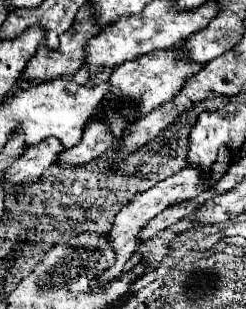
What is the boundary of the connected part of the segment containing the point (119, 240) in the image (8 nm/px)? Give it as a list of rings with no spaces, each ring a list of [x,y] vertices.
[[[224,151],[224,153],[218,157],[218,161],[214,163],[214,167],[212,167],[212,177],[210,177],[210,181],[204,181],[204,179],[200,177],[200,171],[198,171],[198,169],[194,169],[194,167],[184,167],[184,169],[178,171],[176,175],[172,175],[172,177],[168,177],[168,179],[164,179],[164,181],[158,181],[152,189],[142,191],[142,193],[136,193],[136,195],[130,199],[130,203],[128,203],[126,207],[122,207],[120,213],[116,213],[114,223],[112,223],[112,229],[110,229],[110,233],[106,235],[108,245],[110,245],[110,247],[114,249],[114,253],[116,253],[116,263],[114,263],[110,269],[102,271],[102,275],[98,275],[96,287],[98,287],[98,283],[108,283],[110,279],[118,279],[118,275],[124,273],[128,259],[130,259],[130,257],[134,255],[134,251],[136,251],[138,231],[140,231],[152,217],[156,217],[160,211],[164,211],[164,209],[170,207],[170,205],[176,205],[176,203],[180,203],[180,201],[194,199],[194,197],[198,197],[200,191],[210,189],[210,187],[226,173],[228,163],[230,163],[230,155]]]

